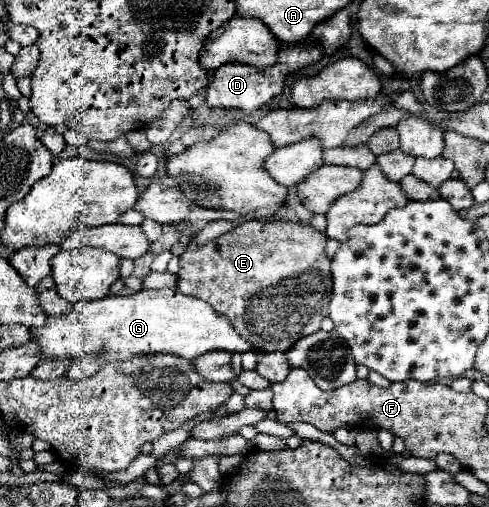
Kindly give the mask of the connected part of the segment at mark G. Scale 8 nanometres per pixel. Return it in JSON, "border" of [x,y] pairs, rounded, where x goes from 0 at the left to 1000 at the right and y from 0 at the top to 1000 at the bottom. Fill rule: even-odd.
{"border":[[[360,570],[327,574],[282,574],[270,582],[221,582],[196,594],[151,598],[151,613],[135,625],[98,625],[98,637],[86,649],[61,649],[65,665],[86,684],[86,704],[176,704],[209,696],[217,716],[258,708],[278,696],[356,696],[384,712],[405,708],[409,700],[458,688],[470,696],[524,696],[540,692],[507,680],[470,633],[442,617],[421,594],[372,582]]]}

